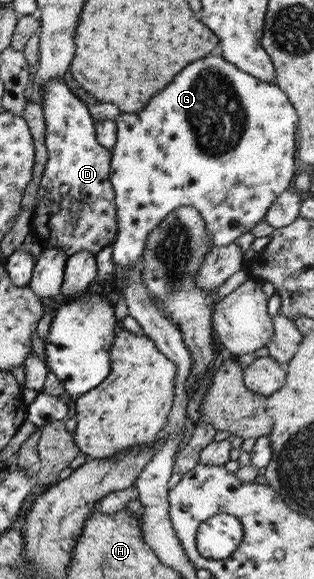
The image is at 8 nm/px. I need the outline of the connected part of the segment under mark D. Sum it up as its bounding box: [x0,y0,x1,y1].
[30,79,117,257]

